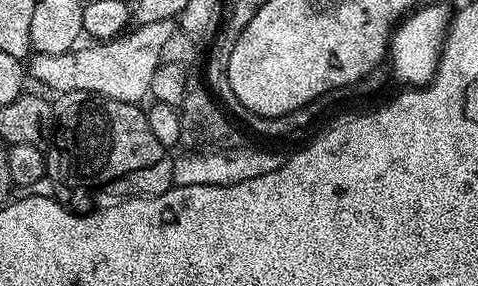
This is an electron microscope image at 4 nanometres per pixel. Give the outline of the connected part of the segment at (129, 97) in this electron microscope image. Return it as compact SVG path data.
M171 20L162 22L150 22L133 27L123 35L117 36L114 40L103 42L88 42L83 46L77 46L71 52L62 54L36 54L31 57L32 68L30 64L30 76L36 80L41 80L48 88L53 88L53 93L63 94L65 92L93 92L96 96L105 96L118 102L127 104L140 104L143 96L147 97L150 93L150 78L154 78L154 70L158 70L160 65L160 55L162 54L162 45L164 45L170 34L174 30L174 24Z

